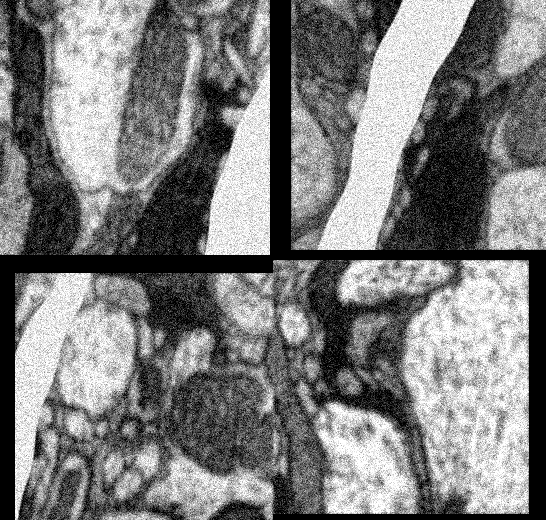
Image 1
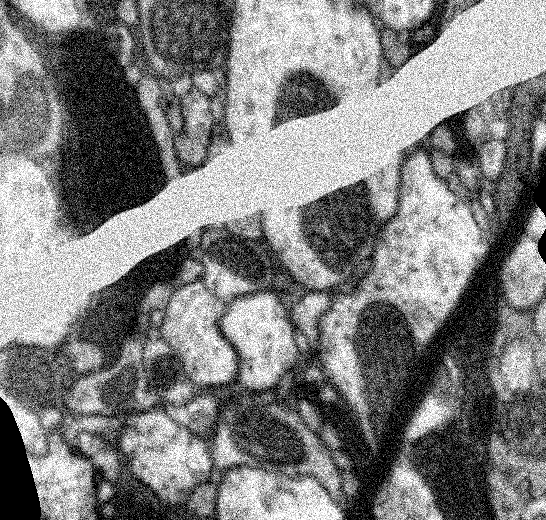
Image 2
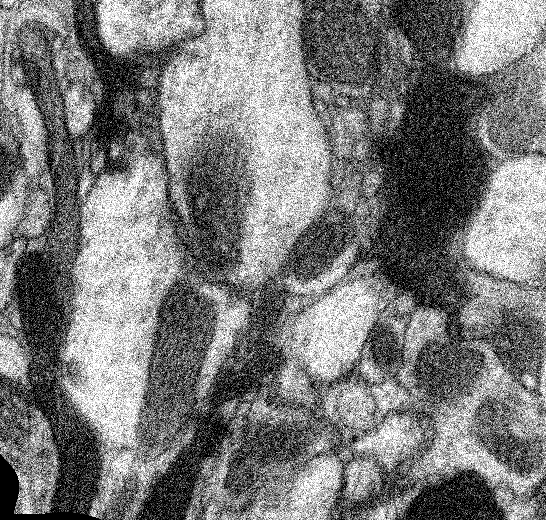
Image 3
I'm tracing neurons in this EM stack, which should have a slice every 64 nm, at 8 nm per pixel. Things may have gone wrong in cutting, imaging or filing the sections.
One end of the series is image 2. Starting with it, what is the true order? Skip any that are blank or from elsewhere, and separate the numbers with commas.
2, 3, 1

